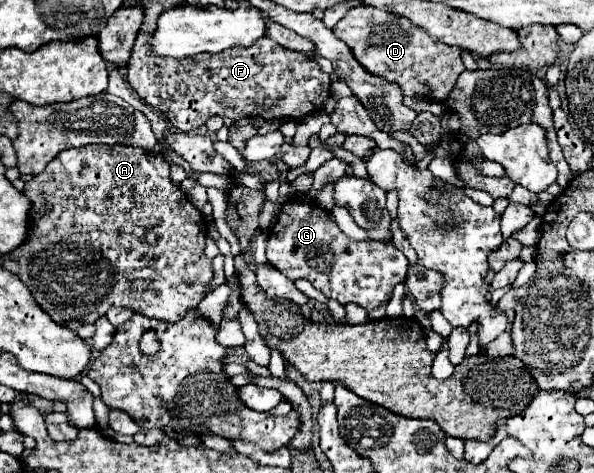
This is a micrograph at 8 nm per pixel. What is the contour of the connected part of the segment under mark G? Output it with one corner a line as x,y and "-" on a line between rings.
300,199
282,205
278,221
268,235
266,259
292,281
308,279
326,297
342,305
360,305
368,313
390,301
394,285
404,281
408,269
408,259
392,243
354,241
338,229
330,211

